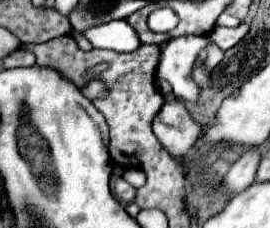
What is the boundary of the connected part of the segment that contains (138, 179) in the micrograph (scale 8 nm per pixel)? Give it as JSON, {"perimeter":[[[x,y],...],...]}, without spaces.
{"perimeter":[[[132,167],[127,168],[123,178],[130,183],[134,188],[138,189],[146,183],[146,175],[141,168]]]}

